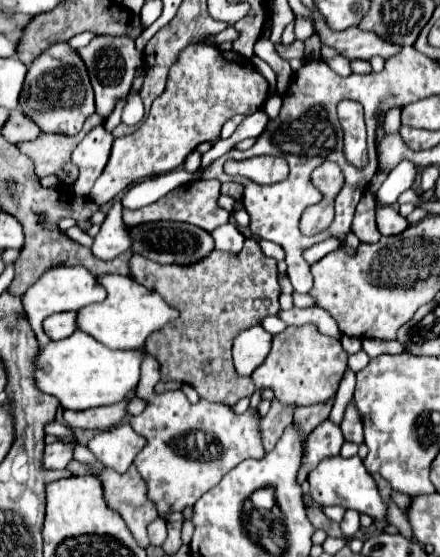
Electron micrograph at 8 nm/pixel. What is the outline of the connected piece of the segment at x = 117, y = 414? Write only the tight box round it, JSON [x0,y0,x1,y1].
[65,401,127,429]

